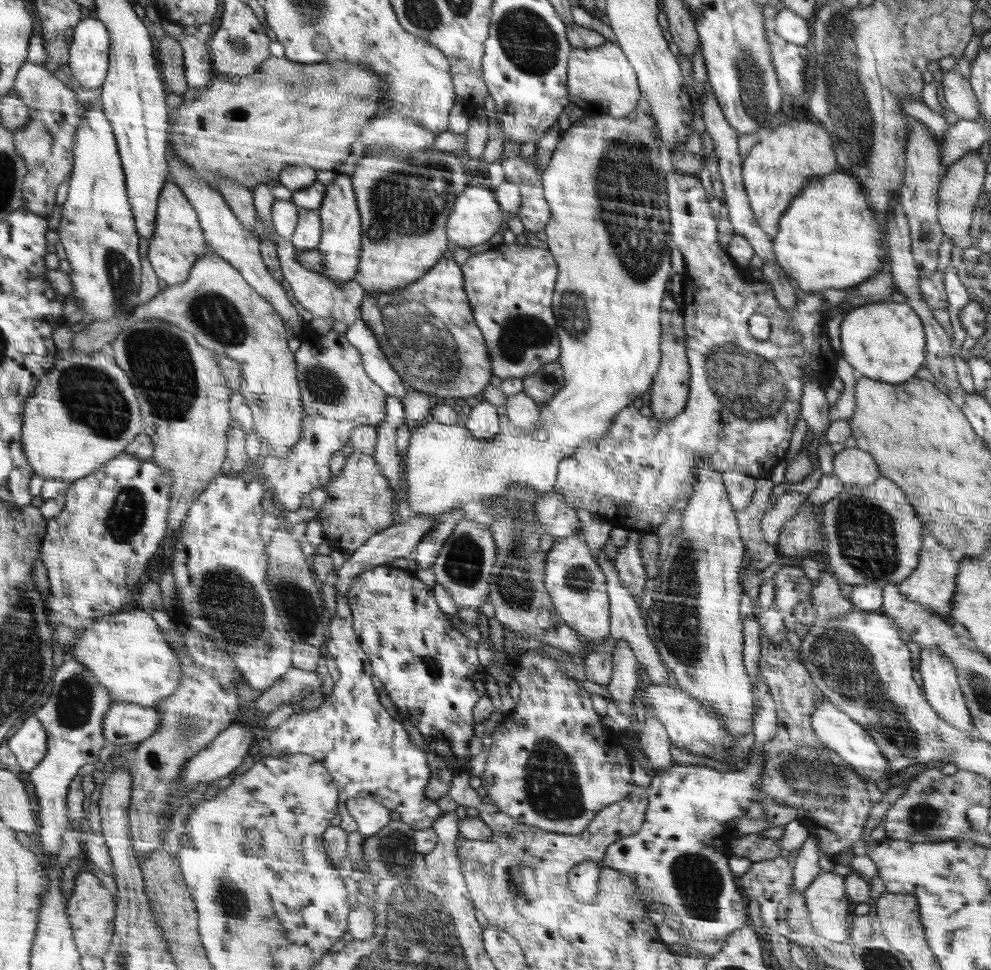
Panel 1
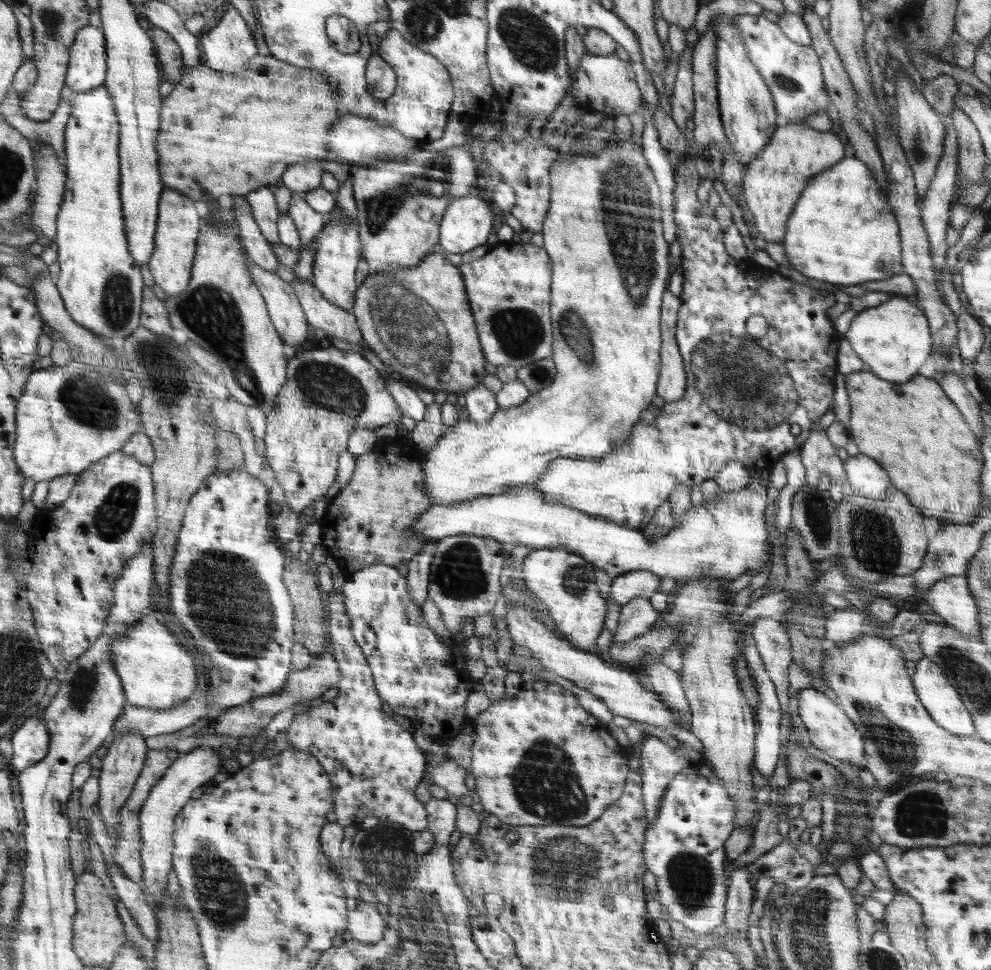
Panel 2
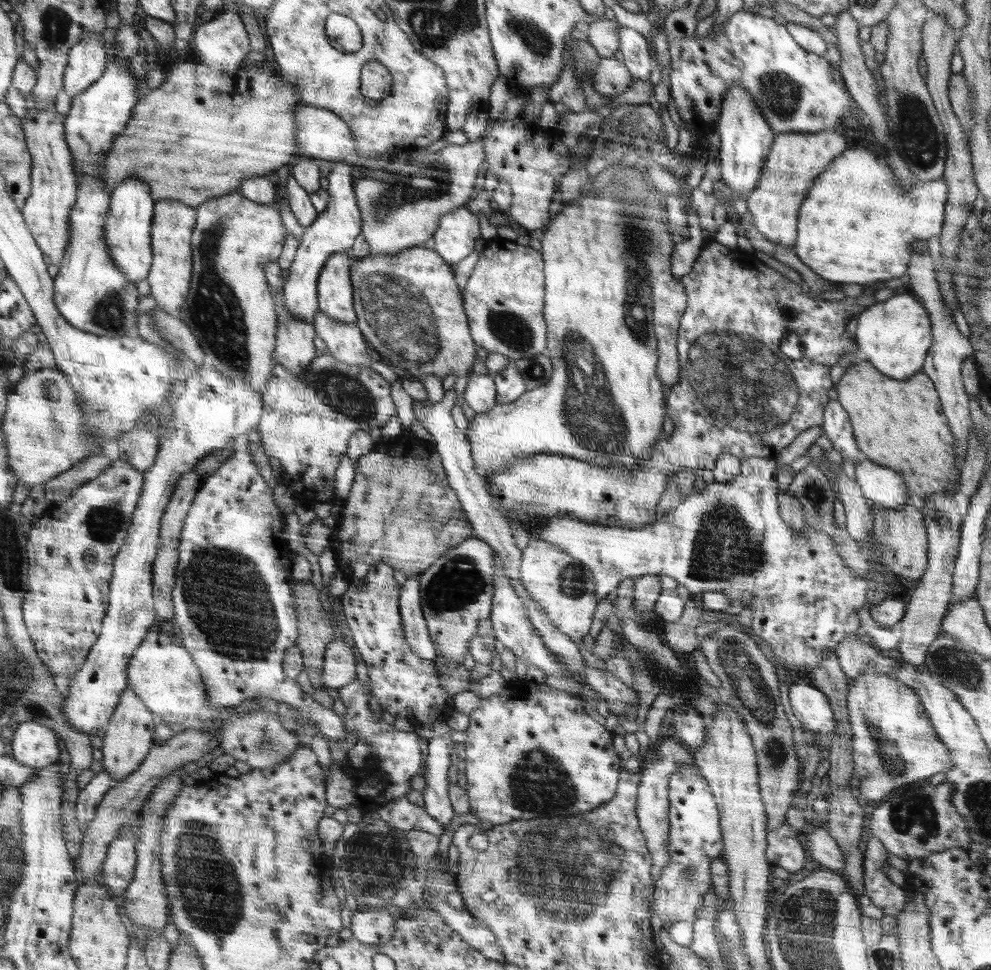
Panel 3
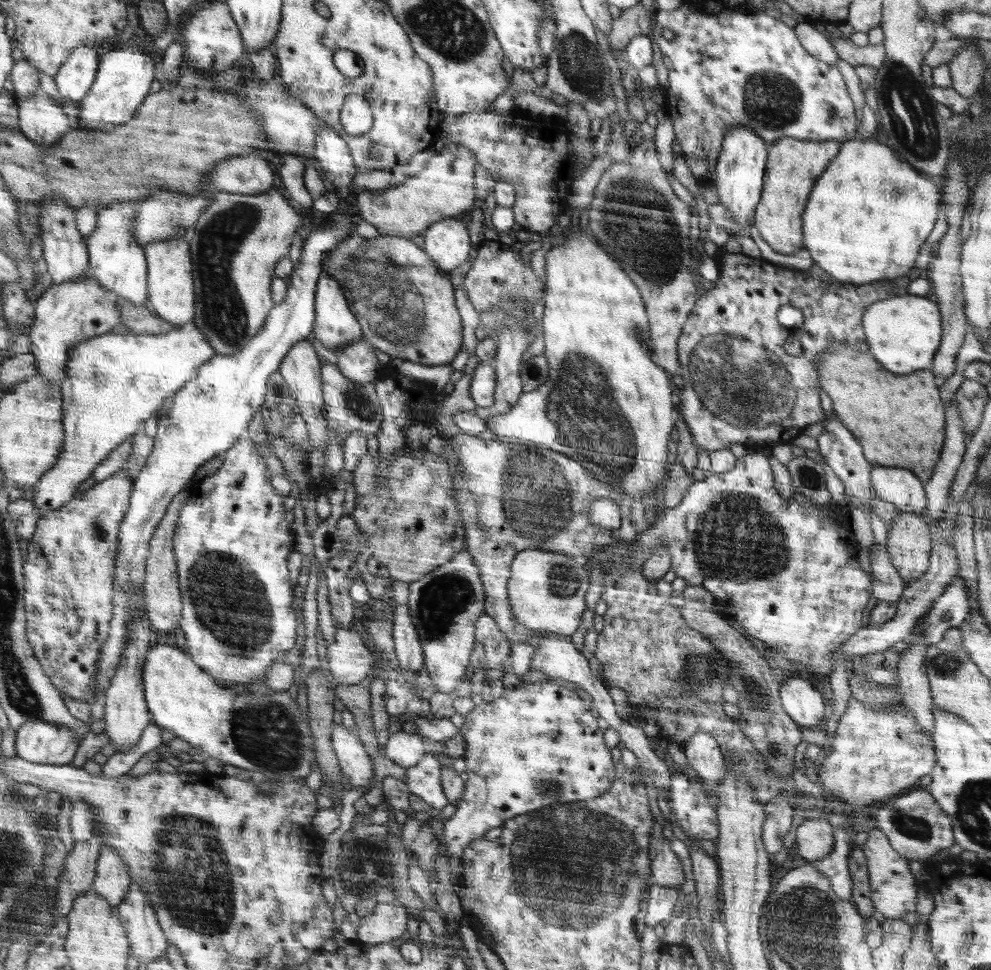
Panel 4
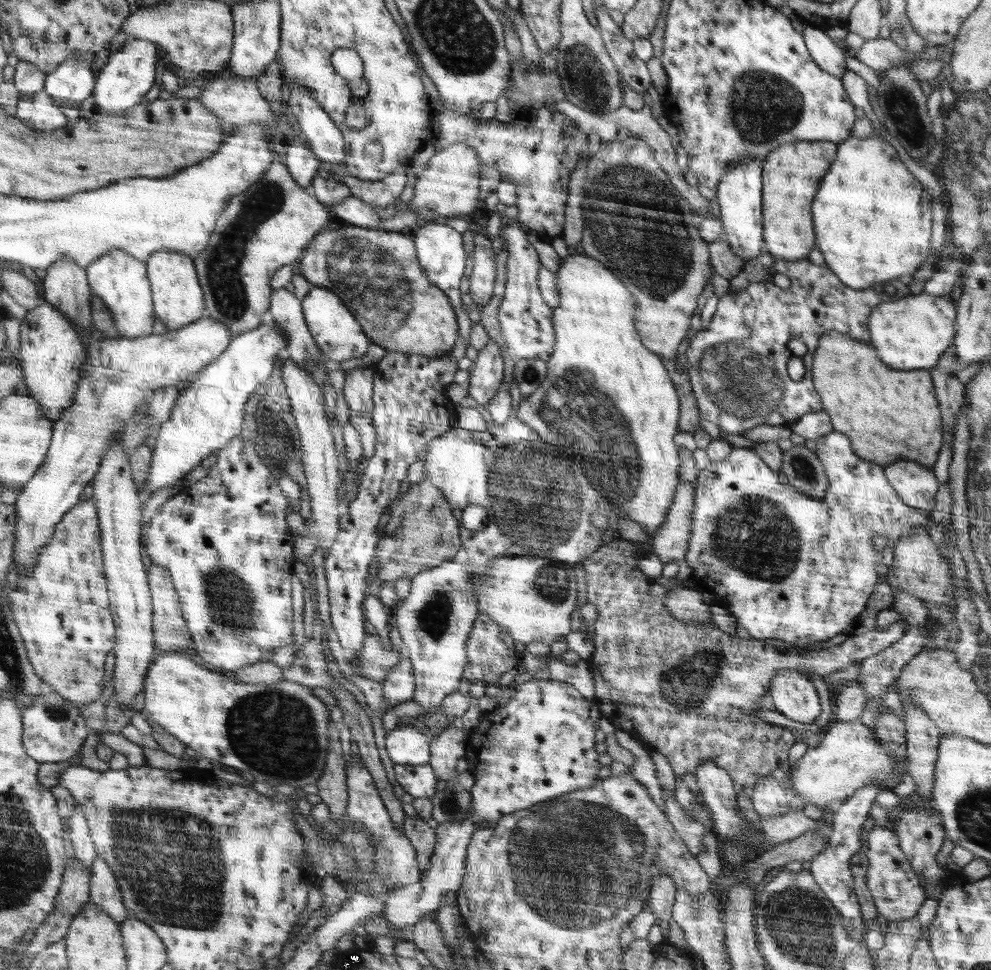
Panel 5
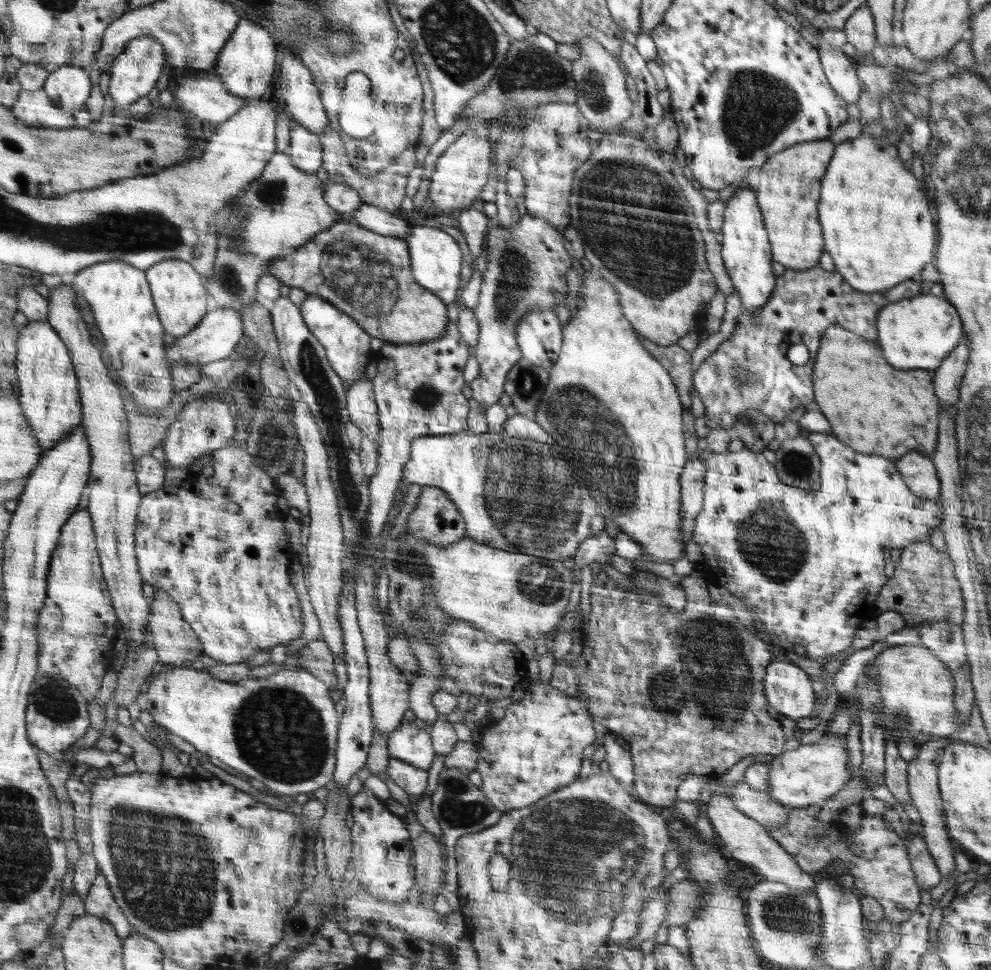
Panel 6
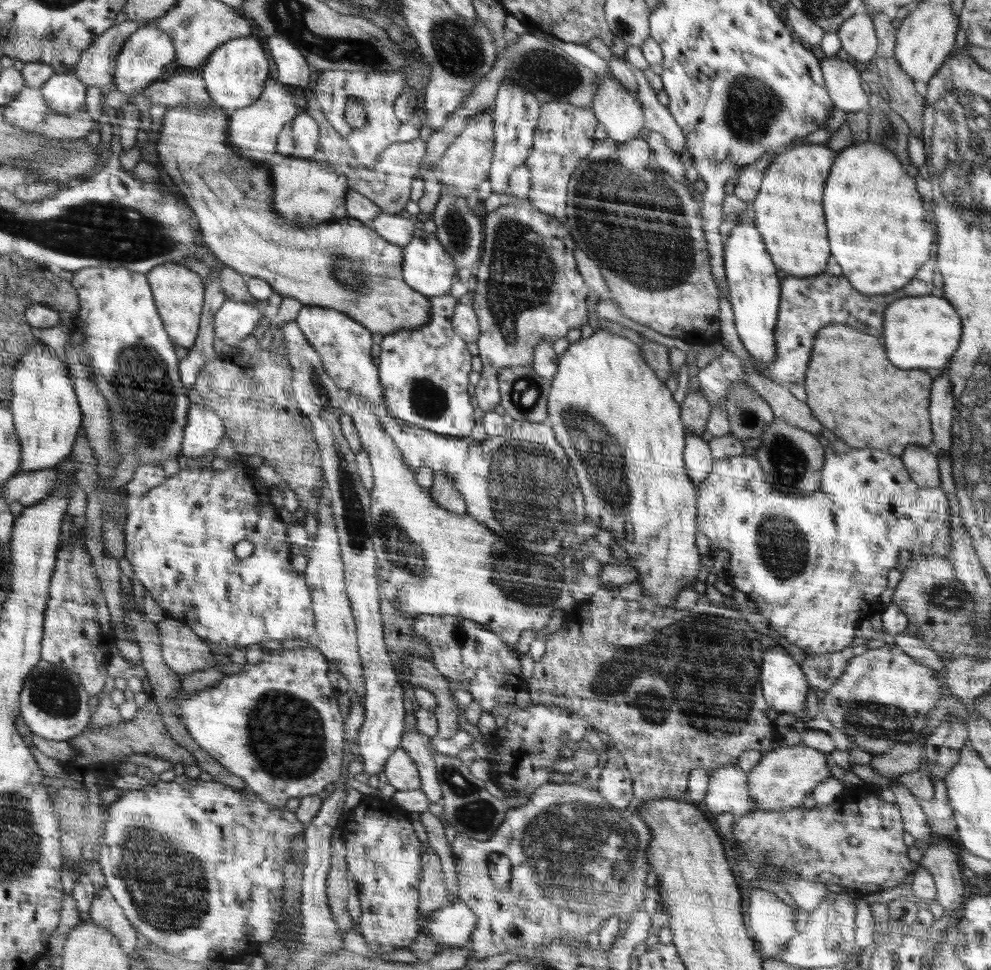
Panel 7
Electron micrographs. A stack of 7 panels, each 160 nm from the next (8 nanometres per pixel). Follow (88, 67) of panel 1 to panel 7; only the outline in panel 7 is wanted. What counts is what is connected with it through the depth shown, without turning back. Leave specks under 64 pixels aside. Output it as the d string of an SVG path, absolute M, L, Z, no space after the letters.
M72 71L56 73L41 86L48 106L59 113L75 113L85 108L87 86Z

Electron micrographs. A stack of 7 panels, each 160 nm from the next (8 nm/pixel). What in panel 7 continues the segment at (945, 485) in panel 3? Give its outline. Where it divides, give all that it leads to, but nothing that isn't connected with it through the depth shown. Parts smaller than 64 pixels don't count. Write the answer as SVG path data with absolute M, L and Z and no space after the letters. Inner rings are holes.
M832 323L817 334L810 362L812 362L812 374L808 374L808 382L804 386L808 396L806 404L810 406L814 416L828 430L832 430L840 440L848 442L848 446L859 449L873 447L901 457L908 446L928 448L928 444L933 444L934 435L930 428L930 414L928 414L932 378L924 370L900 370L892 366L886 358L882 340L868 336L856 327ZM856 388L858 388L858 426L856 426Z

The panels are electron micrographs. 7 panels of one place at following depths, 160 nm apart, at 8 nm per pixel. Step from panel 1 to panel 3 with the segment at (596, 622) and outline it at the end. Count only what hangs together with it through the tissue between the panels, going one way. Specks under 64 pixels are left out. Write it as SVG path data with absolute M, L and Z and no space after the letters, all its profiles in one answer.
M532 540L523 549L520 565L522 586L529 595L545 610L551 623L581 646L583 638L590 630L592 614L596 608L596 586L593 574L580 559L569 555L559 546L545 540Z

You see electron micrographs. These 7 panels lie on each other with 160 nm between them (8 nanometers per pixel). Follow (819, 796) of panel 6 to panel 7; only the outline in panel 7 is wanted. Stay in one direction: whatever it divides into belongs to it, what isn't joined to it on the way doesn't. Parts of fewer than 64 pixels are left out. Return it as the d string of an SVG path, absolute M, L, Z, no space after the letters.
M802 744L787 745L764 753L760 762L756 762L747 773L749 793L758 810L780 811L800 807L818 784L831 777L827 759L827 753Z

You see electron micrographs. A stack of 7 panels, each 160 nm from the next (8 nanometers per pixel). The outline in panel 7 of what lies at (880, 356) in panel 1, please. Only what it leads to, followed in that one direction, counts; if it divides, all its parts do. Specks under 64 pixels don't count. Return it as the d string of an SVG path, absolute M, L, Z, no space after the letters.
M930 295L914 296L914 298L902 298L900 302L894 302L888 306L888 318L884 318L884 340L888 358L892 358L894 366L900 368L942 368L948 364L950 356L956 352L959 346L962 332L961 318L955 308L944 297Z

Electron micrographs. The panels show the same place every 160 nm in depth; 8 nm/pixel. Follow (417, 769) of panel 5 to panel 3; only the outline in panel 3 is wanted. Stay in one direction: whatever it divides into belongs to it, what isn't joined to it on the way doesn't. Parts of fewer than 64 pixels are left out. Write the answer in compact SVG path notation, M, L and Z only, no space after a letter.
M439 736L428 741L426 774L423 776L427 784L422 790L425 800L423 809L432 815L432 818L438 819L445 829L455 814L448 790L452 742L449 736Z

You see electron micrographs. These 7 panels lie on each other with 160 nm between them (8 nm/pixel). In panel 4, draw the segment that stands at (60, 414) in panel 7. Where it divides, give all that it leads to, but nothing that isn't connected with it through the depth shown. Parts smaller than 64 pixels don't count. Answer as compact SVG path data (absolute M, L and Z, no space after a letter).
M80 277L76 280L52 284L35 301L35 320L30 328L30 352L37 358L37 374L49 378L54 386L62 387L67 377L68 350L79 342L110 333L120 322L118 295L105 289L99 280Z

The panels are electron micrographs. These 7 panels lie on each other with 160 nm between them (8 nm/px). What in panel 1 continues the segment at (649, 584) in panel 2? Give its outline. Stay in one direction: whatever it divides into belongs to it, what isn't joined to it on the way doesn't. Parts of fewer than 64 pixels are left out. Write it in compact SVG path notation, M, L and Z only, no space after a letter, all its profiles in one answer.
M636 530L628 534L627 541L617 551L614 561L618 576L634 597L640 600L648 579L640 554L639 544L645 531Z

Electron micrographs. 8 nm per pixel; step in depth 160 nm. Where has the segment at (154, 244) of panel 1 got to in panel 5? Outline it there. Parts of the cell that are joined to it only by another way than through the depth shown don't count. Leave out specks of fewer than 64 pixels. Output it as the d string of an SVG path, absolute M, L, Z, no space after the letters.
M159 250L151 254L146 265L148 280L152 284L154 310L167 328L171 331L188 326L194 320L198 321L198 316L202 316L204 310L205 298L202 298L203 286L200 286L192 258L178 251Z

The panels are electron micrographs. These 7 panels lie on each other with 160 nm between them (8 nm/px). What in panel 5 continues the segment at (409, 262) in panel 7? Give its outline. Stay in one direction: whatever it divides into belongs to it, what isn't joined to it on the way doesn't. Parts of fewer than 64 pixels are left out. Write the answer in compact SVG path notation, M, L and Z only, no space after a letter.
M436 220L416 229L414 238L420 264L425 273L430 276L429 279L451 298L452 305L455 306L455 313L459 315L460 336L464 338L464 344L469 345L470 324L472 322L468 320L468 316L460 308L462 302L460 302L460 290L458 290L460 278L466 270L466 252L462 246L460 232L456 232L449 225L438 224L438 220Z

